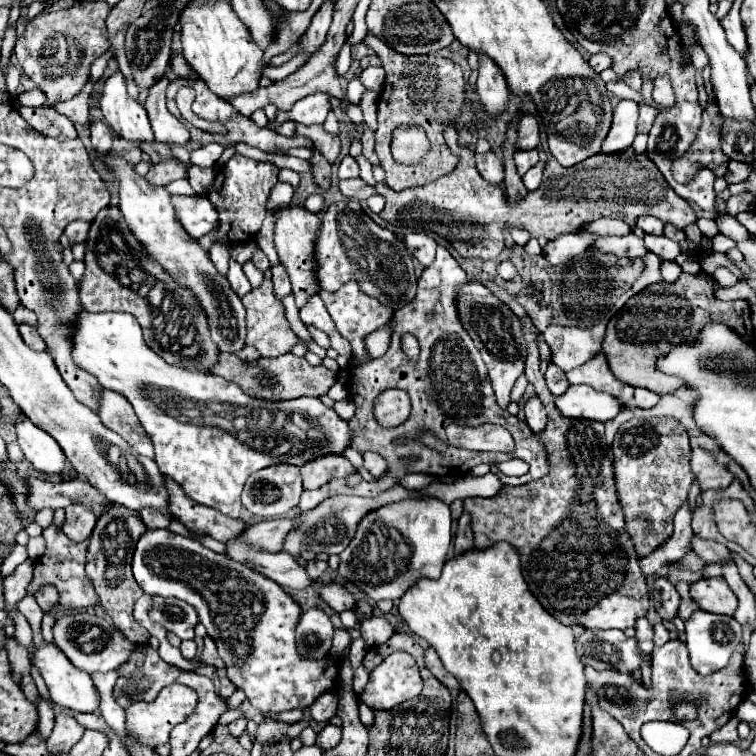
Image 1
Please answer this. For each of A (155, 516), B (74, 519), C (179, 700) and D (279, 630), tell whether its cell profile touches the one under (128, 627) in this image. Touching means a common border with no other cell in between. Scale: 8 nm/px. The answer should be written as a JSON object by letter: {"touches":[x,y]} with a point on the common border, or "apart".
{"A":{"touches":[142,519]},"B":{"touches":[93,527]},"C":"apart","D":{"touches":[131,562]}}

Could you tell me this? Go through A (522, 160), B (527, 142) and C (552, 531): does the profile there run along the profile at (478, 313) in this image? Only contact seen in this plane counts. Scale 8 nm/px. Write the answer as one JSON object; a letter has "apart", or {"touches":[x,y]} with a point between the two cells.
{"A":"apart","B":"apart","C":{"touches":[527,345]}}

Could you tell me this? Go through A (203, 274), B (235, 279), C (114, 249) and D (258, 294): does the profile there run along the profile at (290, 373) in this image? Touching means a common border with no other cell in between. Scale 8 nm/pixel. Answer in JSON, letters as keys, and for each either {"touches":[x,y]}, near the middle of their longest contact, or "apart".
{"A":{"touches":[229,352]},"B":"apart","C":{"touches":[217,362]},"D":{"touches":[274,356]}}

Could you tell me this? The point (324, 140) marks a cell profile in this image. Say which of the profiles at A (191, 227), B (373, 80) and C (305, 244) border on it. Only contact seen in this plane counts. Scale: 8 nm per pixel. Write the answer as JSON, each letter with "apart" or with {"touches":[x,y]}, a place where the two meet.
{"A":"apart","B":"apart","C":"apart"}

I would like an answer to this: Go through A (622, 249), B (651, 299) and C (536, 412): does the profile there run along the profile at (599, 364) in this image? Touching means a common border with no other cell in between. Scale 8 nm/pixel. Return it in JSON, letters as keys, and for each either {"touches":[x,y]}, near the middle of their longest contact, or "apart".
{"A":"apart","B":{"touches":[612,372]},"C":"apart"}

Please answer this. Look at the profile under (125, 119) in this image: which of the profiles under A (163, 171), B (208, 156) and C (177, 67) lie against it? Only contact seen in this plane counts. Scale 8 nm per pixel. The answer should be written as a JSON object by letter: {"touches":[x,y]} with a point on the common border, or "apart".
{"A":"apart","B":"apart","C":"apart"}

